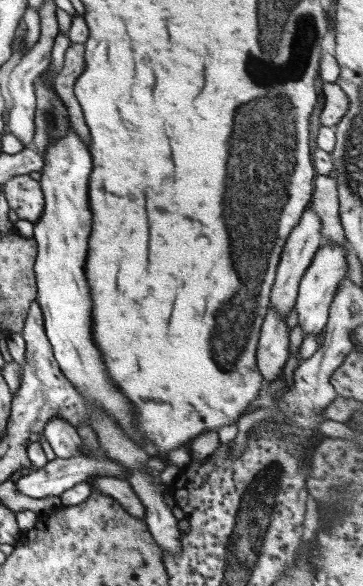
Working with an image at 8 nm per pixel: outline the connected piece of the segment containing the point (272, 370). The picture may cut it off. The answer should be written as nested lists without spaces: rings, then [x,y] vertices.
[[[268,308],[261,323],[256,346],[256,365],[265,383],[279,378],[288,358],[289,337],[285,320]]]

